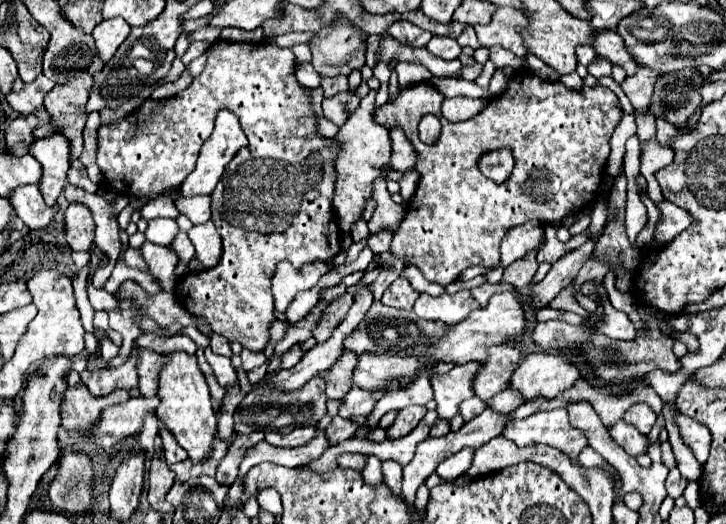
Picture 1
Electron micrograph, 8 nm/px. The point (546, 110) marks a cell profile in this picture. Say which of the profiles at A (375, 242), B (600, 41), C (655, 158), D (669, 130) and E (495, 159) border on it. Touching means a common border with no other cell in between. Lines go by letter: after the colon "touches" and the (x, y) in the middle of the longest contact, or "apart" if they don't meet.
A: touches (391, 240)
B: apart
C: apart
D: apart
E: touches (491, 178)

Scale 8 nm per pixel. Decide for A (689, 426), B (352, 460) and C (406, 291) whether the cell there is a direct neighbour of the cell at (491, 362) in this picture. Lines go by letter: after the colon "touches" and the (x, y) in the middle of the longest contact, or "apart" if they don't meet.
A: apart
B: apart
C: apart

